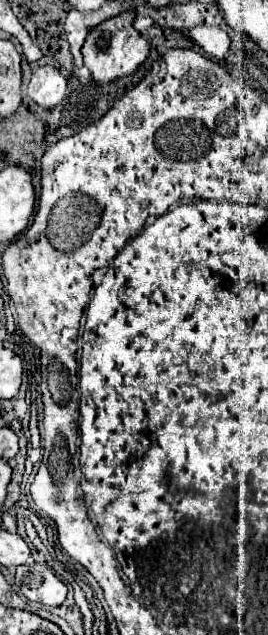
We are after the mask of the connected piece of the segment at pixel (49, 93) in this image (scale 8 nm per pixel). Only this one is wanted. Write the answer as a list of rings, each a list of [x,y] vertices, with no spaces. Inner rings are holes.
[[[40,66],[34,70],[26,94],[42,108],[54,108],[66,96],[66,76],[54,66]]]

